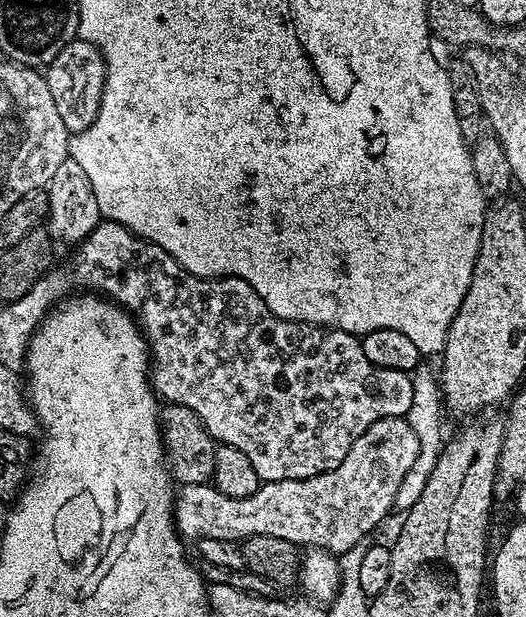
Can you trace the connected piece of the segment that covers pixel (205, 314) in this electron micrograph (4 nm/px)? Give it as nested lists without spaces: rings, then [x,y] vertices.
[[[102,220],[98,222],[96,228],[92,230],[89,235],[79,244],[77,255],[73,258],[73,278],[81,285],[81,288],[88,288],[93,292],[100,292],[104,297],[114,301],[118,306],[124,306],[130,314],[134,315],[148,341],[149,349],[151,351],[151,381],[162,399],[165,398],[169,404],[176,404],[178,406],[186,406],[191,408],[191,412],[195,412],[201,417],[201,422],[204,423],[209,435],[213,437],[218,443],[226,446],[234,446],[239,448],[239,452],[243,452],[247,456],[247,460],[251,460],[251,464],[255,464],[255,472],[261,477],[262,482],[278,482],[279,480],[303,480],[310,478],[316,474],[322,474],[328,470],[334,470],[340,462],[345,459],[347,452],[351,452],[351,444],[355,444],[355,440],[359,436],[363,436],[363,432],[367,432],[367,428],[371,428],[371,424],[375,424],[384,418],[405,418],[411,408],[411,392],[413,391],[413,379],[406,371],[392,370],[391,368],[379,368],[375,364],[371,364],[371,360],[367,360],[367,356],[363,356],[363,348],[361,347],[360,337],[356,334],[348,334],[342,330],[335,330],[331,326],[314,326],[312,322],[288,322],[279,316],[275,316],[275,312],[271,312],[271,308],[267,308],[265,299],[259,296],[259,292],[255,292],[255,288],[251,288],[251,284],[247,284],[241,278],[208,278],[198,277],[198,275],[187,272],[177,262],[177,259],[171,257],[167,252],[163,252],[163,248],[159,248],[155,243],[147,241],[146,238],[139,238],[136,234],[131,233],[129,229],[118,222],[111,222]]]

